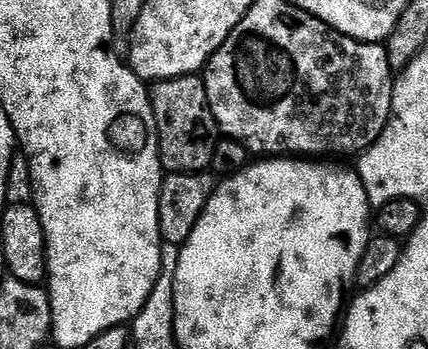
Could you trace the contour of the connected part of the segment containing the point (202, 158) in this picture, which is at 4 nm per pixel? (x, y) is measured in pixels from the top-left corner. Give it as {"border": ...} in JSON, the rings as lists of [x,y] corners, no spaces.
{"border":[[[189,74],[183,78],[169,78],[163,82],[153,83],[152,89],[154,90],[150,94],[150,106],[154,109],[154,126],[158,129],[158,154],[156,153],[157,161],[161,162],[163,171],[172,174],[200,174],[210,170],[210,161],[212,160],[212,152],[214,151],[214,142],[212,137],[210,138],[211,127],[208,125],[208,107],[206,104],[206,84],[205,81],[198,74]]]}

